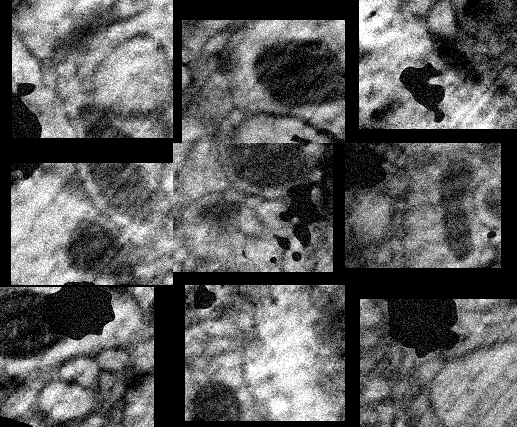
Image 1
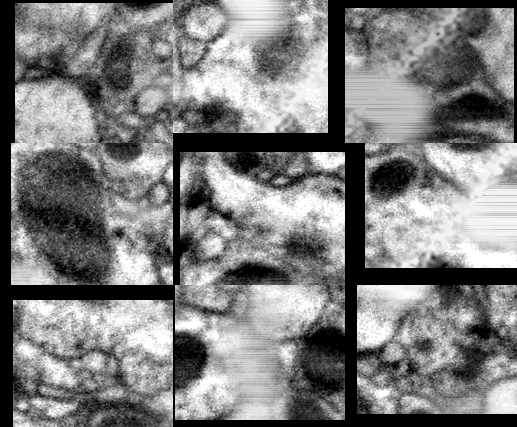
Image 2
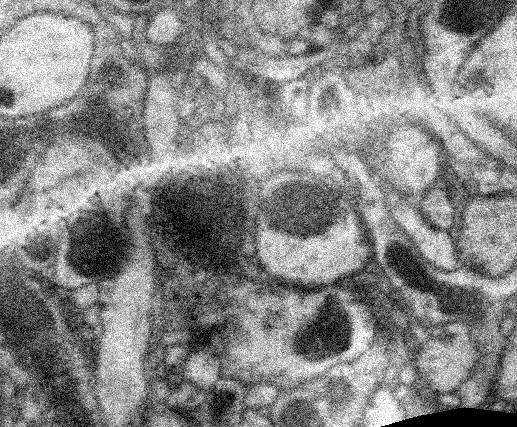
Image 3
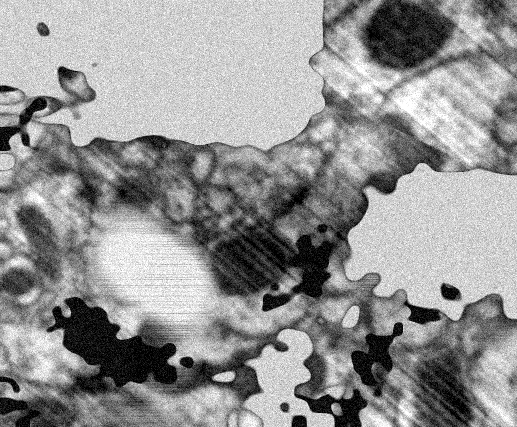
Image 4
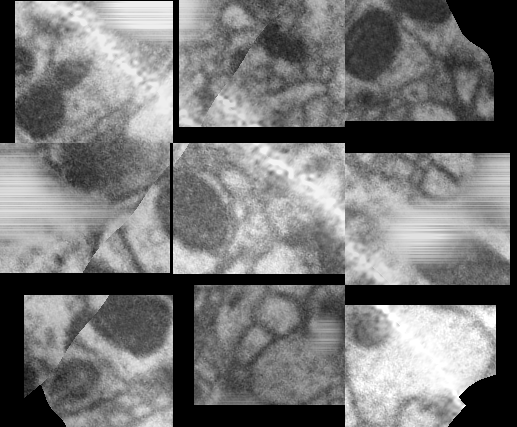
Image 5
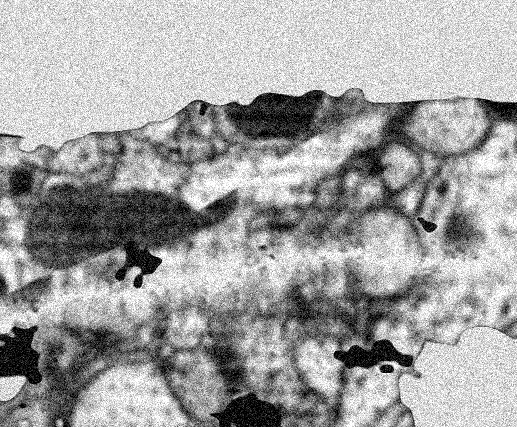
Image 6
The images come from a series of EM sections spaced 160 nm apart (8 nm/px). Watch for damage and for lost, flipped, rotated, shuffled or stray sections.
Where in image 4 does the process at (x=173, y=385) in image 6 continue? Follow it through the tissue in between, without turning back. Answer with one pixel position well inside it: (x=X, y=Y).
(x=48, y=214)

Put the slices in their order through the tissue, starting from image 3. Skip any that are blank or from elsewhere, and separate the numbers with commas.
3, 5, 1, 4, 2, 6

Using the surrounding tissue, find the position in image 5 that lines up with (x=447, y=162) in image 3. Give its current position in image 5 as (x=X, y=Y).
(x=339, y=295)

